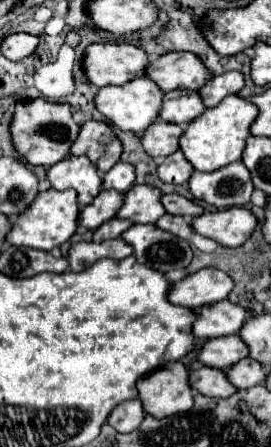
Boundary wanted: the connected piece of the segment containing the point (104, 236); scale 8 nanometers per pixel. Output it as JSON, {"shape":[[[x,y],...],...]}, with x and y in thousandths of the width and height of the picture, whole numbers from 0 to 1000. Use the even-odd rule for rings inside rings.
{"shape":[[[410,490],[395,499],[380,499],[351,521],[343,521],[343,539],[351,544],[373,544],[373,539],[395,539],[395,535],[432,535],[446,530],[454,517],[469,517],[491,499],[483,494],[461,494],[461,490]]]}

